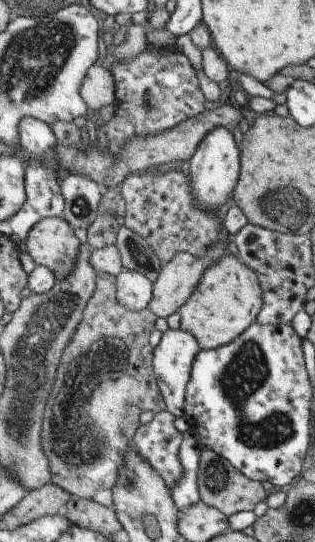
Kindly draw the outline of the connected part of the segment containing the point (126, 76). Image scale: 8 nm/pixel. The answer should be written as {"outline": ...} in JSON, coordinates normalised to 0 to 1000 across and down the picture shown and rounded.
{"outline":[[[556,89],[460,92],[422,114],[349,118],[368,153],[365,210],[337,231],[346,279],[368,284],[419,253],[511,245],[651,205],[651,175],[600,105]]]}

